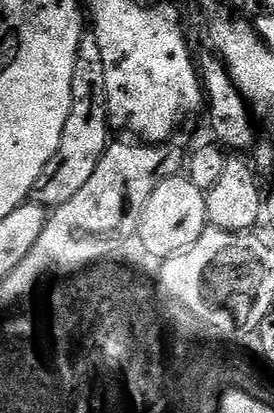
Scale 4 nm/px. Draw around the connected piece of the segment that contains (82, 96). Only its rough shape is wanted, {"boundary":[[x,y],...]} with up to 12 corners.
{"boundary":[[81,40],[62,140],[30,198],[66,204],[110,141],[98,40]]}

